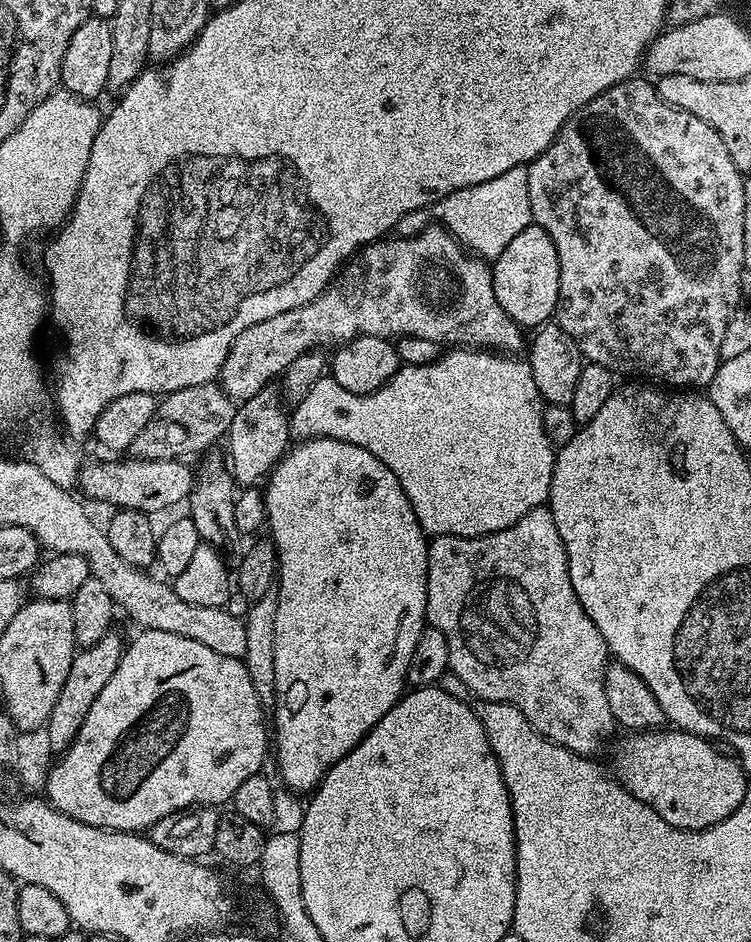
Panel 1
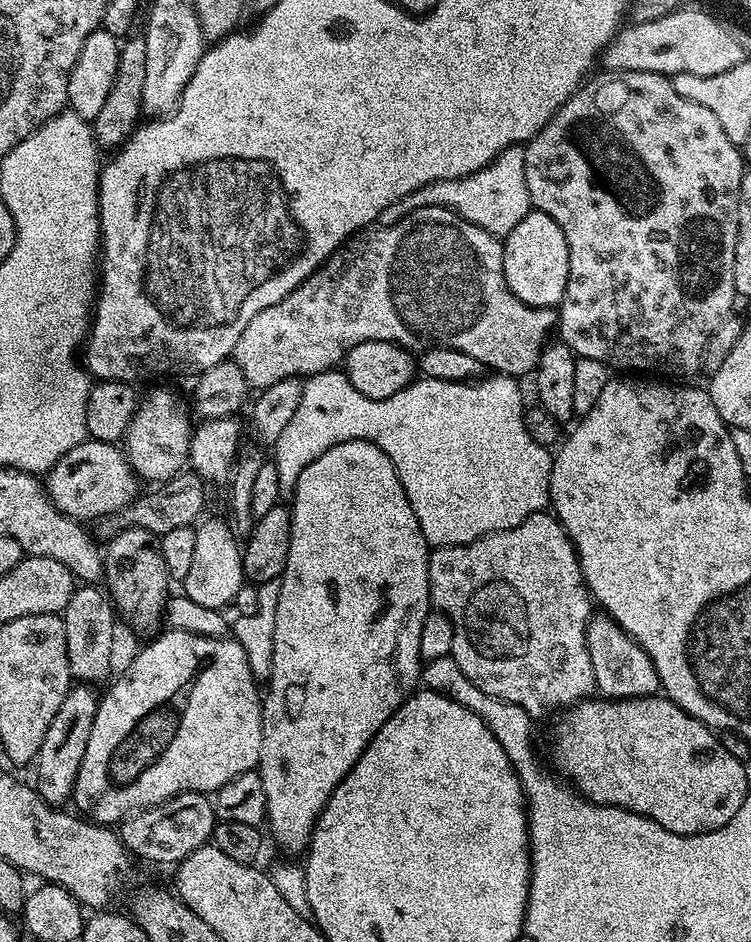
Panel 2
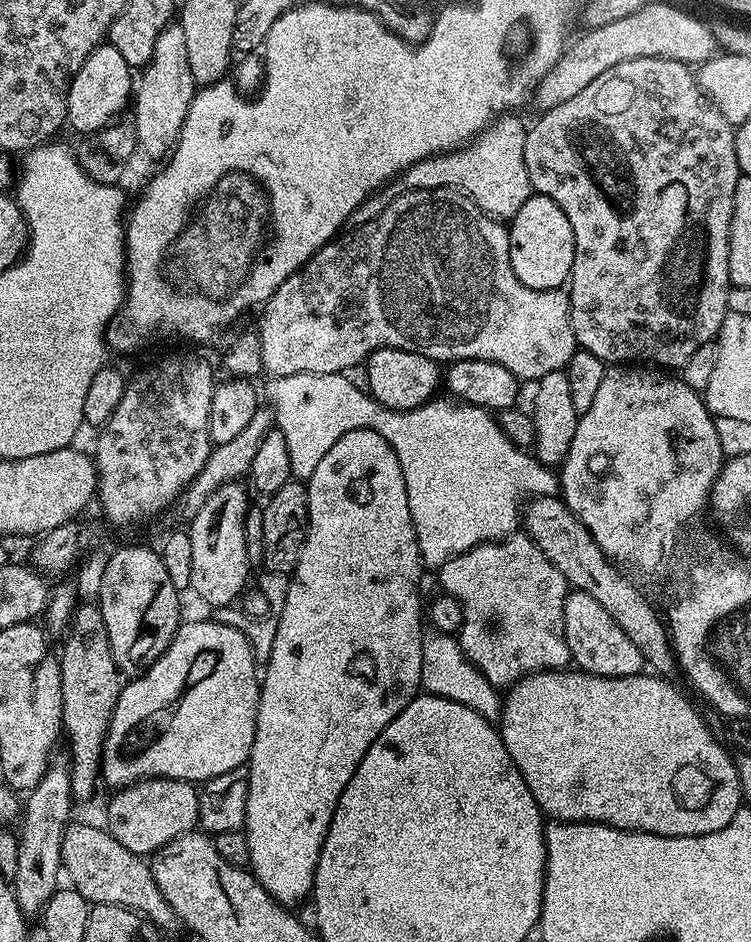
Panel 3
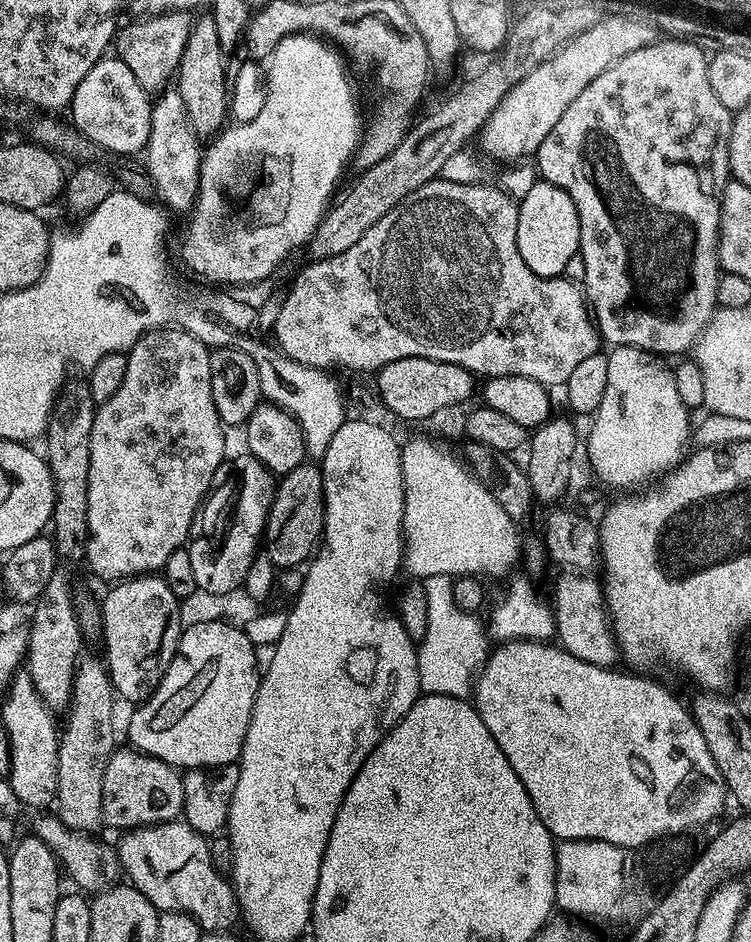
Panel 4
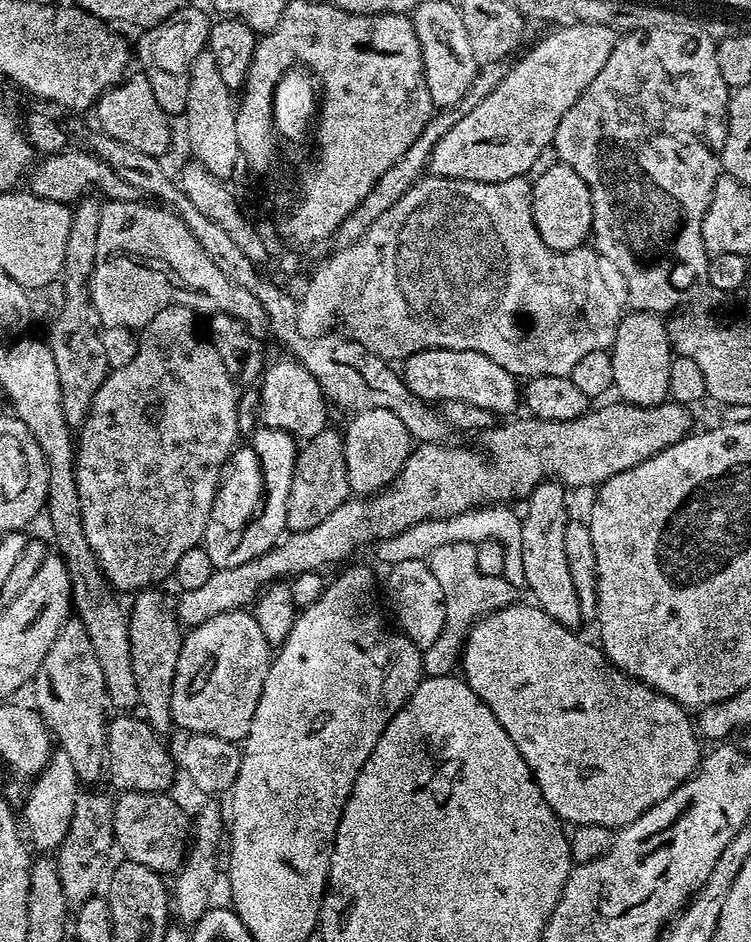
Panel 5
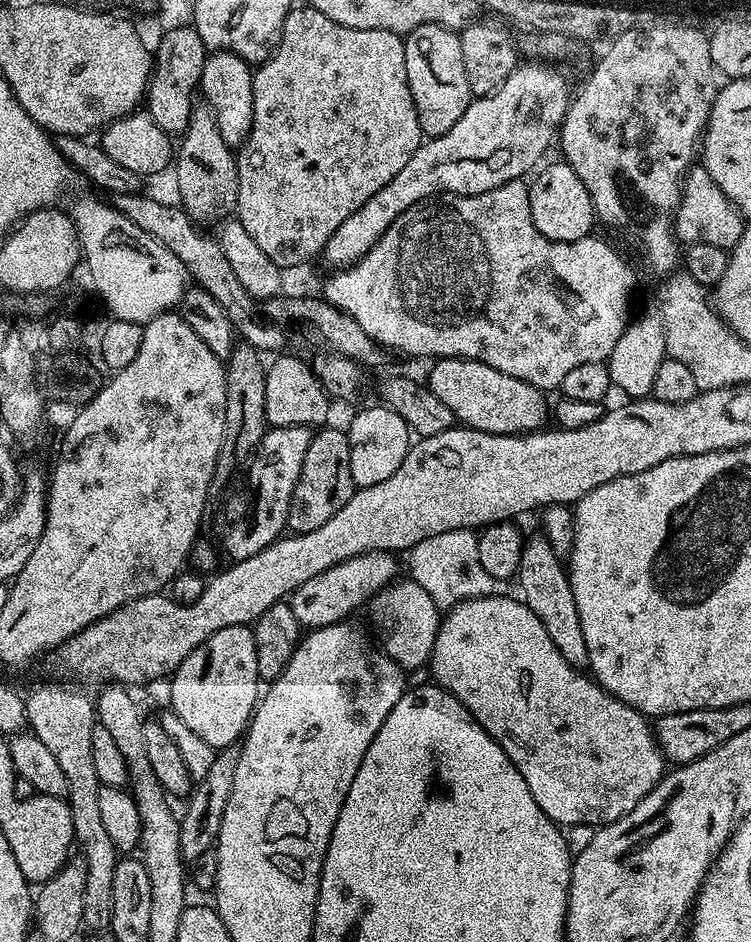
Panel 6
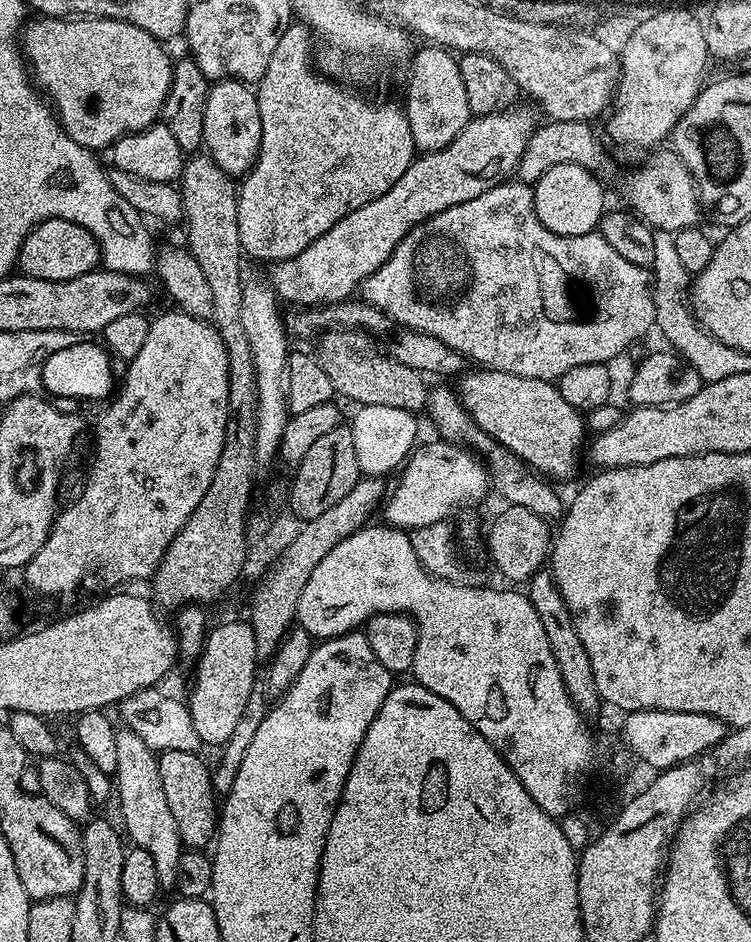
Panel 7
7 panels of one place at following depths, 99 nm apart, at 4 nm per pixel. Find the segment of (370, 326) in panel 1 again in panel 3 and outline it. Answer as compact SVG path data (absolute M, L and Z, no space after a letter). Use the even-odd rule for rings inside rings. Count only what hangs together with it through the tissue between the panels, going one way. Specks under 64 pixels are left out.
M454 188L438 190L401 191L397 200L392 200L380 213L376 220L368 220L348 241L333 238L308 259L272 297L264 301L260 316L260 354L262 369L269 377L293 376L294 374L334 374L347 373L355 364L363 365L368 355L379 348L397 348L414 354L422 354L437 362L451 362L462 359L482 359L486 362L498 363L512 371L520 382L535 382L551 372L563 372L568 367L570 358L578 345L574 338L574 330L570 326L570 306L568 294L564 288L550 290L530 290L526 282L518 282L518 274L514 274L514 266L510 266L510 238L507 227L494 216L488 216L476 203L463 192Z

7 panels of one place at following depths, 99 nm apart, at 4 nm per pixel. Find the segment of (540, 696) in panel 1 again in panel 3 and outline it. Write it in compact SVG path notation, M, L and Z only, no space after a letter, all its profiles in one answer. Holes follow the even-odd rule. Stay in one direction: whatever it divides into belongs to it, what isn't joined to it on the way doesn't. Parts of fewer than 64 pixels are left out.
M513 534L505 539L480 544L460 556L450 558L438 570L443 595L453 596L462 608L458 633L460 649L466 658L497 690L507 689L531 672L564 670L572 659L563 626L563 606L570 593L568 579L542 554L526 534Z

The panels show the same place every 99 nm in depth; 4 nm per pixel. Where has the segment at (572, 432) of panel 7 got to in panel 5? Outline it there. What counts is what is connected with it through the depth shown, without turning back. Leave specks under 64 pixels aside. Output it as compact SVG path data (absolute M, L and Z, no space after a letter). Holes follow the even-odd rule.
M428 348L408 357L402 364L402 379L408 387L408 393L417 400L433 406L443 406L450 402L464 402L476 406L500 418L508 418L521 403L522 392L516 384L517 377L482 354L474 350L446 350L445 348Z

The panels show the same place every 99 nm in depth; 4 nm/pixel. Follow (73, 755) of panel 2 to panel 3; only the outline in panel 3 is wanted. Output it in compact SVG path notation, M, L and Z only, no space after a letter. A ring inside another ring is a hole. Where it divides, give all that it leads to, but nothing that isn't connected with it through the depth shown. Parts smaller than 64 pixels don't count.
M53 755L46 766L46 774L38 778L38 786L34 786L32 791L27 793L22 804L24 829L19 829L18 832L20 845L14 891L18 906L28 918L35 917L44 909L46 902L58 890L60 878L62 880L60 842L63 840L64 829L70 822L68 811L71 810L72 804L74 805L70 786L71 769L72 765L67 755Z

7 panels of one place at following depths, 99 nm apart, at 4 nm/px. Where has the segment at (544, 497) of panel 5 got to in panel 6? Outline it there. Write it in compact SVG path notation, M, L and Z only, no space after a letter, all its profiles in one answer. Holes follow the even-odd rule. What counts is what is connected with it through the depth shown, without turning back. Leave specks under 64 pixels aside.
M542 534L528 536L524 541L522 558L520 559L520 592L525 604L534 614L538 614L538 622L546 626L546 634L550 634L550 642L571 668L584 670L588 668L588 651L586 638L582 635L582 622L578 622L578 606L574 606L574 590L568 581L568 569L565 561L550 546L550 542Z

